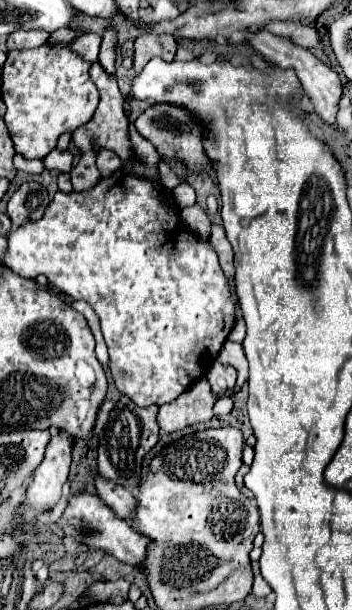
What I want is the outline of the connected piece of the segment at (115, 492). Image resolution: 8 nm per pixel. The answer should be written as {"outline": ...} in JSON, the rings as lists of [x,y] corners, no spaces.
{"outline":[[[97,477],[97,495],[113,509],[113,513],[121,519],[133,519],[133,513],[137,511],[137,497],[131,495],[127,489],[117,487],[115,483],[105,483],[105,479]]]}

